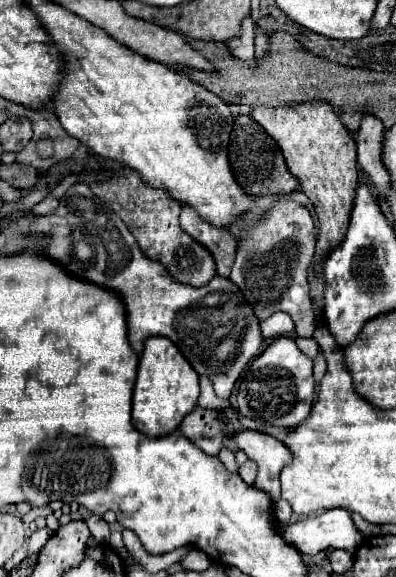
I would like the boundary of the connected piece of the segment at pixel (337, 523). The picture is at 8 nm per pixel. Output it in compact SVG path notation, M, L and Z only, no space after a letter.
M329 509L317 517L279 525L279 531L285 543L305 555L317 555L327 547L355 553L363 541L363 535L345 509Z

